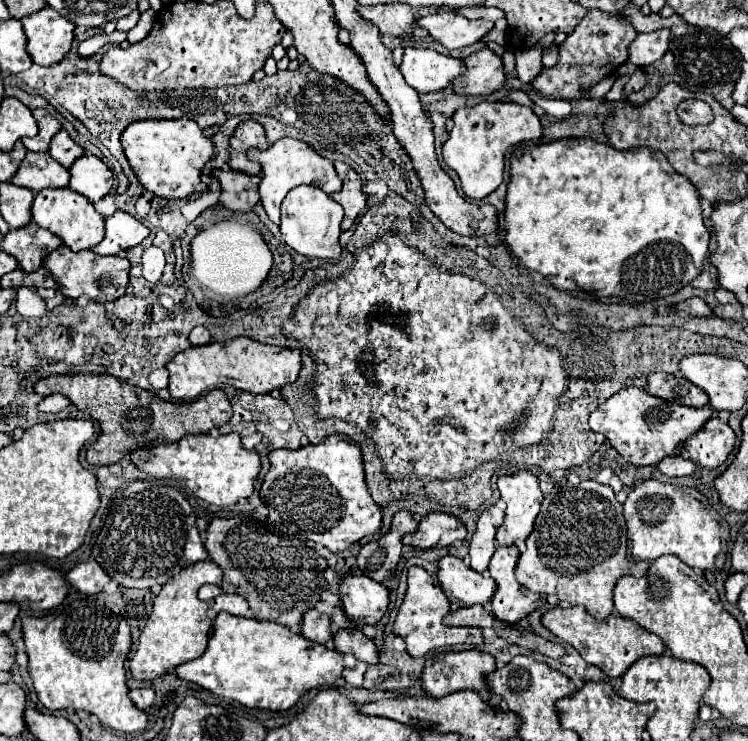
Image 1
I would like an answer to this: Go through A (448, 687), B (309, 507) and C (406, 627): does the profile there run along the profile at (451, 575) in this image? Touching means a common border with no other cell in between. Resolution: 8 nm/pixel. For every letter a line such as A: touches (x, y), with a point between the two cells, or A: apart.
A: apart
B: apart
C: touches (442, 589)

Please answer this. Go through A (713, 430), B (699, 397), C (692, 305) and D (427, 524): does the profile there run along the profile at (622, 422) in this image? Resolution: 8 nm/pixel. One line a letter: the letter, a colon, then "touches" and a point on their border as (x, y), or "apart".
A: touches (694, 433)
B: touches (672, 401)
C: apart
D: apart

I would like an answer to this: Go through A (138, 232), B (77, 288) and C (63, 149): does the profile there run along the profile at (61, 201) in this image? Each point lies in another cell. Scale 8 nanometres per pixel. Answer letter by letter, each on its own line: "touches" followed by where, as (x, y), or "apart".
A: touches (104, 234)
B: touches (75, 250)
C: apart

